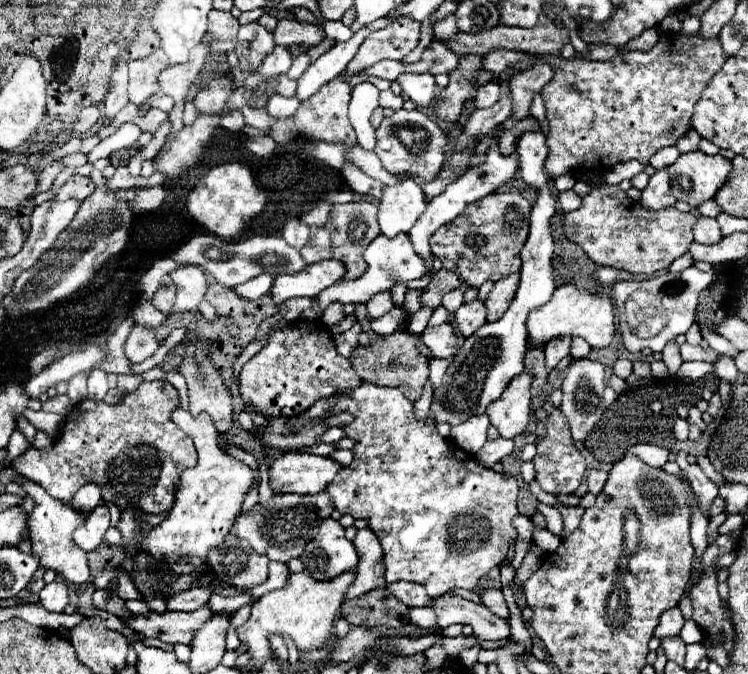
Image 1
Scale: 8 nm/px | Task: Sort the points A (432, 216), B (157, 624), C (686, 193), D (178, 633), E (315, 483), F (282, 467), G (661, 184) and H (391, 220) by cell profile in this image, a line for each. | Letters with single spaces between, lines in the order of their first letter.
A
B D
C
E F
G
H

